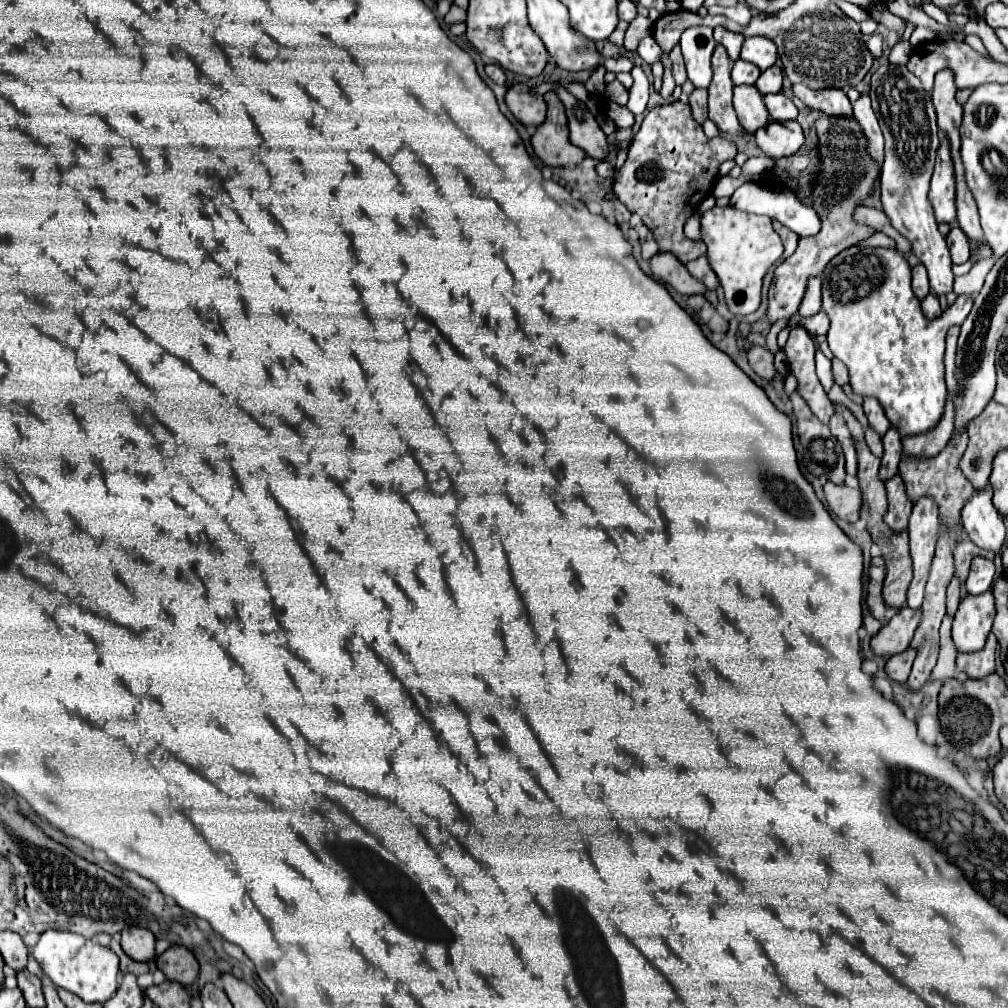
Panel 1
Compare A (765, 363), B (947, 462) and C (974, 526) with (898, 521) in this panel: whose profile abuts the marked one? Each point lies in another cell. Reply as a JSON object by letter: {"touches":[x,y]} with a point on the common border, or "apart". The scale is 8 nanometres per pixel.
{"A":"apart","B":{"touches":[905,489]},"C":"apart"}

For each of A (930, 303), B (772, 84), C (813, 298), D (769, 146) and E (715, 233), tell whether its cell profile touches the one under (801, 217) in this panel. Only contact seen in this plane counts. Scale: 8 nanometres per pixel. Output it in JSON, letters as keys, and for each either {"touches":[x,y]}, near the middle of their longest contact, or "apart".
{"A":"apart","B":"apart","C":"apart","D":"apart","E":{"touches":[750,213]}}

